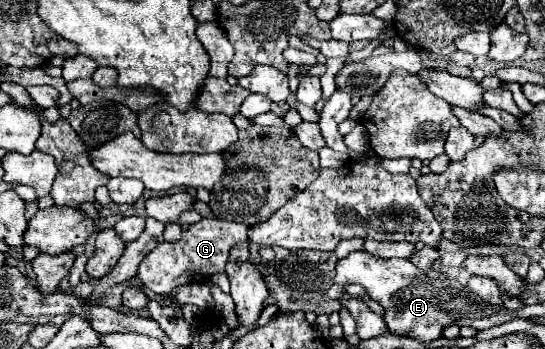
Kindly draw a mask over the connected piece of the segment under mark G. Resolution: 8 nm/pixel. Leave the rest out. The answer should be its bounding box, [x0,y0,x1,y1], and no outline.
[136,219,250,295]

